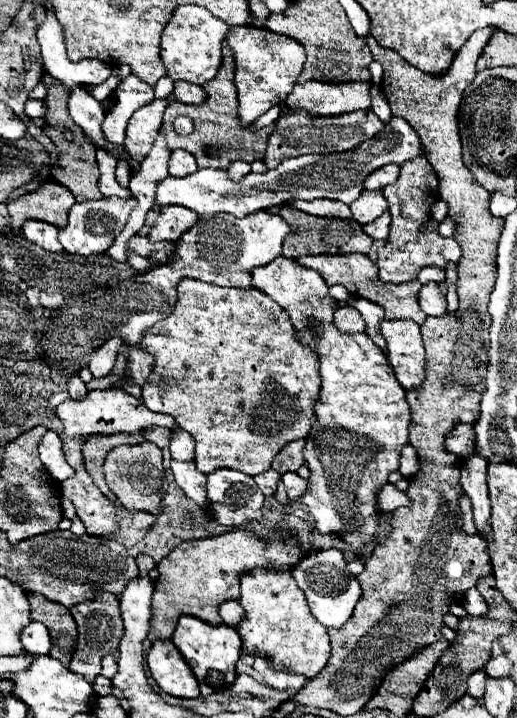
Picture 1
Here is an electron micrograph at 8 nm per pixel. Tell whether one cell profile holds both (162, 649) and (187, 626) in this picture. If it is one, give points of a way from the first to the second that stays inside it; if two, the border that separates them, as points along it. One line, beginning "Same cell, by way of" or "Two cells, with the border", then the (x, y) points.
Two cells, with the border (171, 639), (187, 661), (187, 664), (191, 667), (193, 674), (197, 677), (200, 695)

